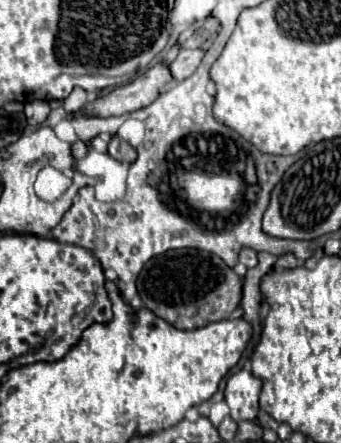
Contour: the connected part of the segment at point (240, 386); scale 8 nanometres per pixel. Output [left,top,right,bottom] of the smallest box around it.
[224,371,262,421]

